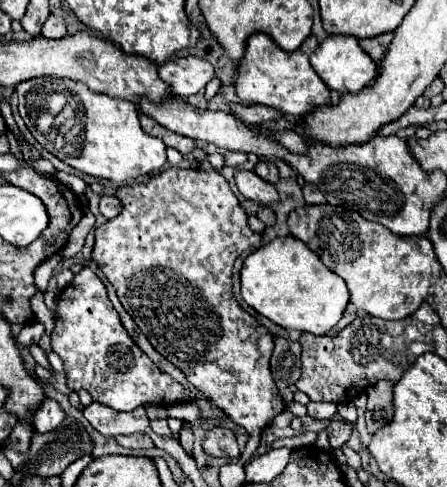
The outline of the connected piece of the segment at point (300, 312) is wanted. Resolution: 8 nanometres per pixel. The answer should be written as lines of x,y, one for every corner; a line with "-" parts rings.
294,236
276,238
254,250
244,260
240,274
242,298
246,304
286,330
324,336
340,322
350,300
344,280
330,272
322,260

